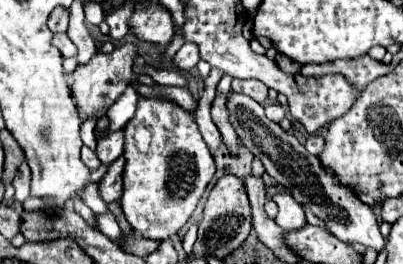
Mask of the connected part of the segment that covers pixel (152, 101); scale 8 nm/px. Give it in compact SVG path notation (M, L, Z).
M140 97L136 115L124 125L124 151L126 167L122 173L124 185L122 185L122 197L120 207L134 231L144 235L152 241L164 241L178 233L178 229L190 219L192 211L196 209L198 199L202 197L208 181L212 179L216 167L212 153L208 145L204 143L196 119L192 113L184 111L180 105L172 103L170 99L158 99L158 97Z

